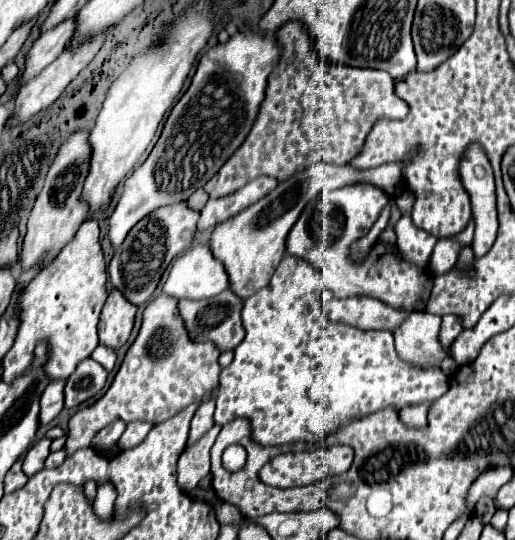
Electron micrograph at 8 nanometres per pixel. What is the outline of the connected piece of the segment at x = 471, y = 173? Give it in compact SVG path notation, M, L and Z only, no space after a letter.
M479 144L469 146L463 152L461 164L459 164L459 176L461 176L461 184L463 188L469 192L471 196L471 206L473 206L473 220L475 220L475 238L473 238L473 252L475 256L483 256L495 242L495 234L497 234L497 210L495 210L495 184L493 184L493 172L491 172L491 164L487 154L483 152L483 148Z

